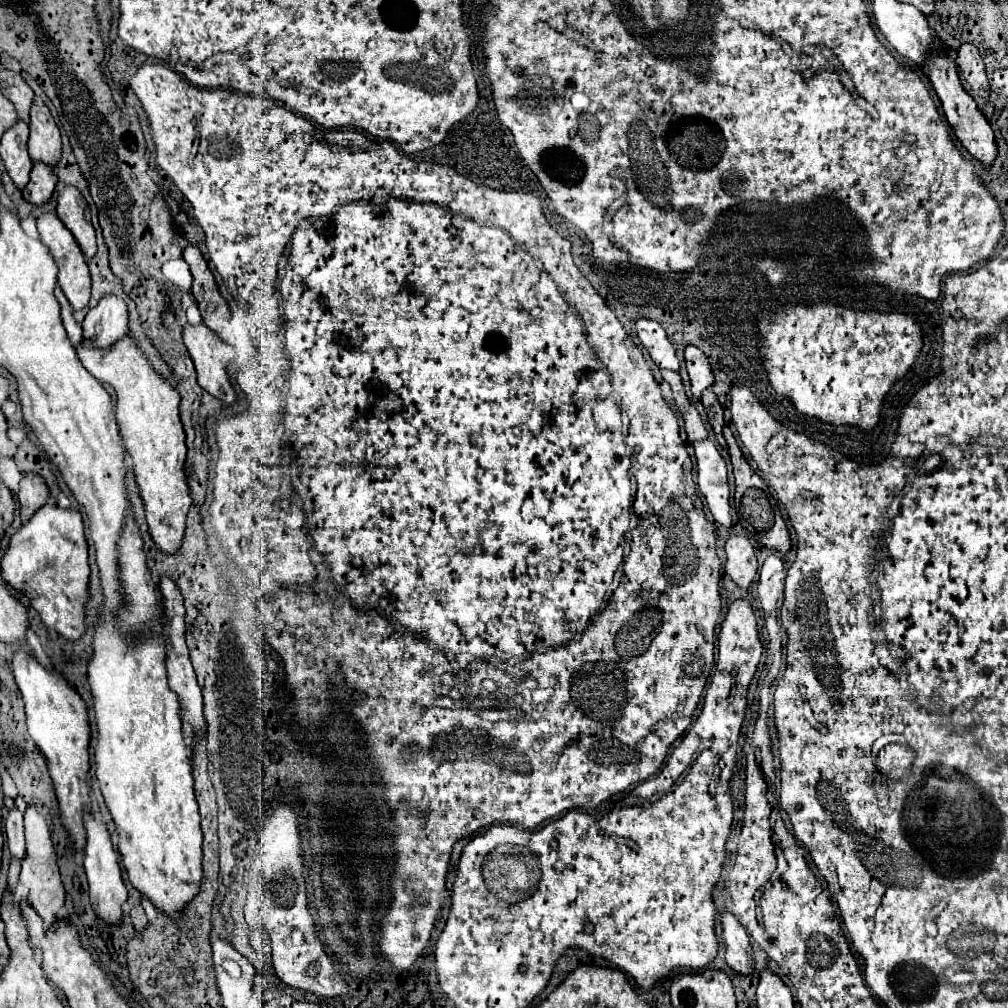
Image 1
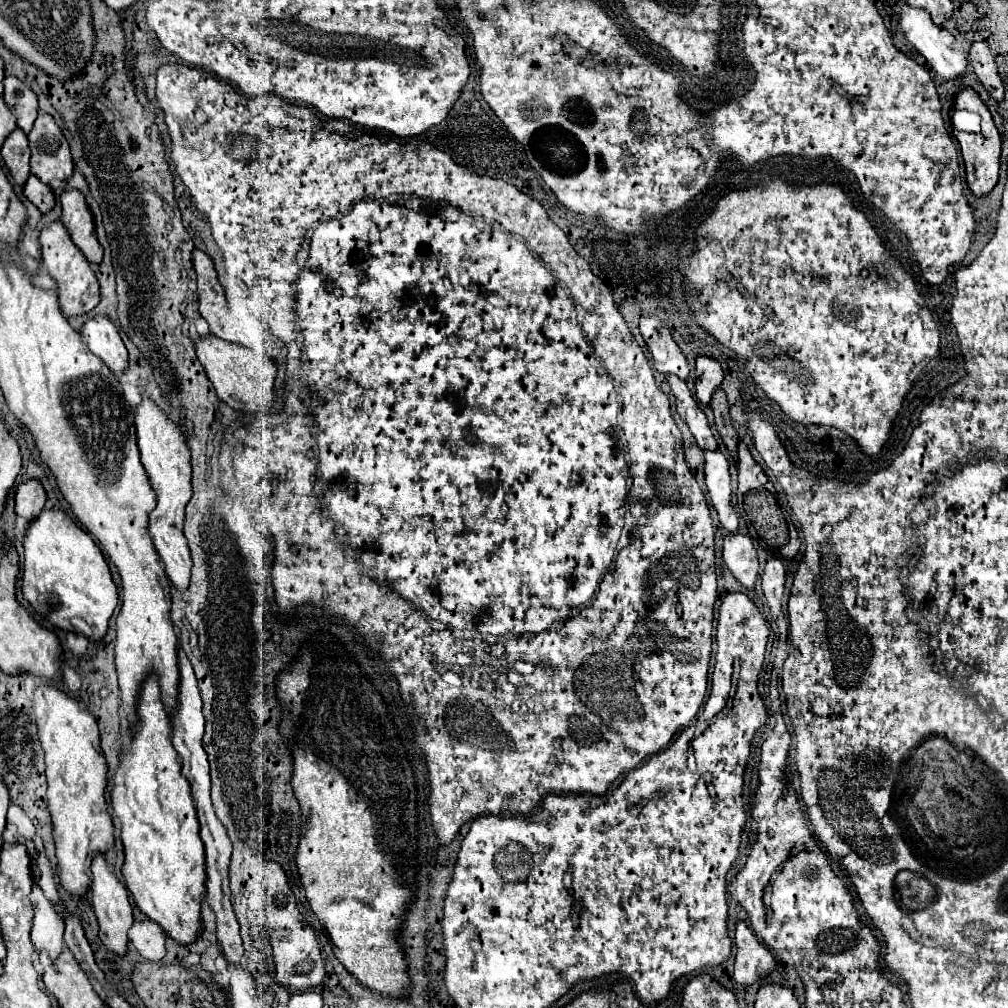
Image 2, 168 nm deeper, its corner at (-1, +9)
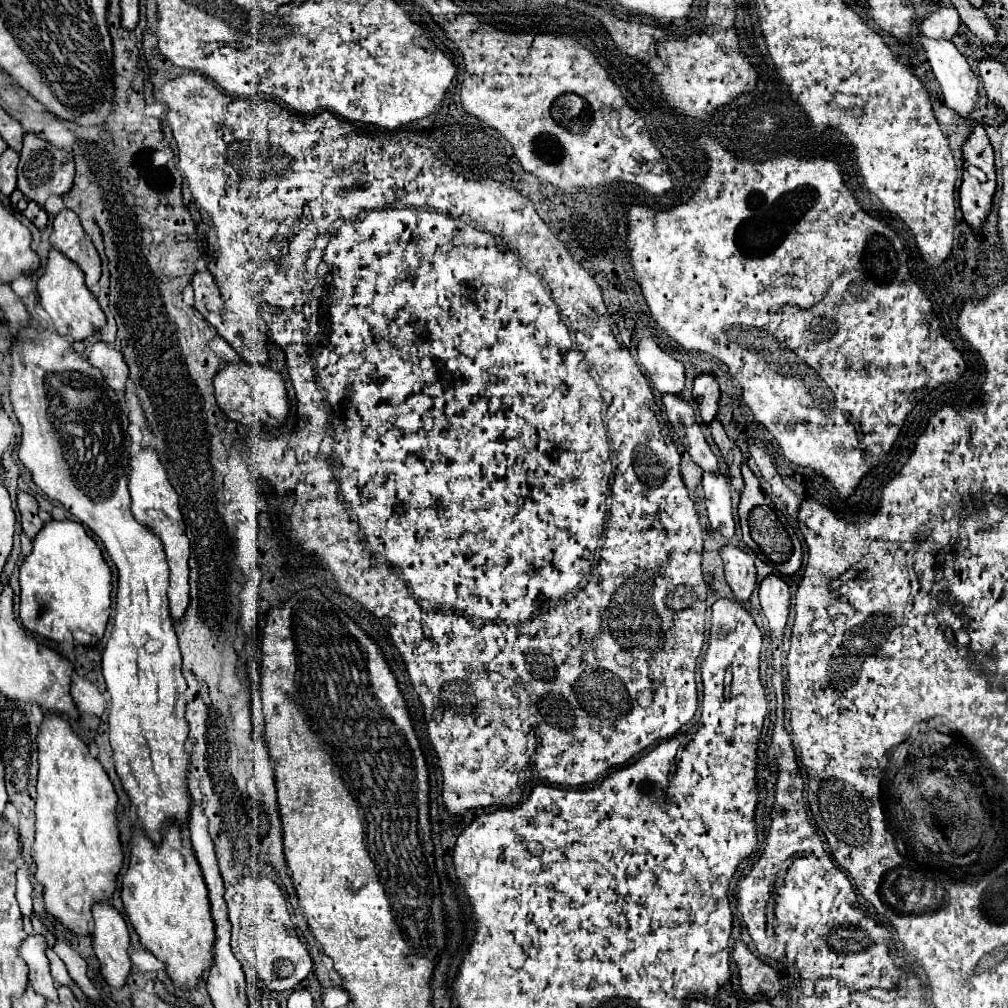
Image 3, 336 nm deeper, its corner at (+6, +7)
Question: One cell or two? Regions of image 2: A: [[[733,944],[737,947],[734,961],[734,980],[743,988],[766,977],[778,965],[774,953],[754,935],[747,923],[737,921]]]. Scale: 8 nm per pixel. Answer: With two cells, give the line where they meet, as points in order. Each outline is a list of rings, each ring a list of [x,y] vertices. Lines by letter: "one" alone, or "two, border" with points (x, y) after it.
A: one

